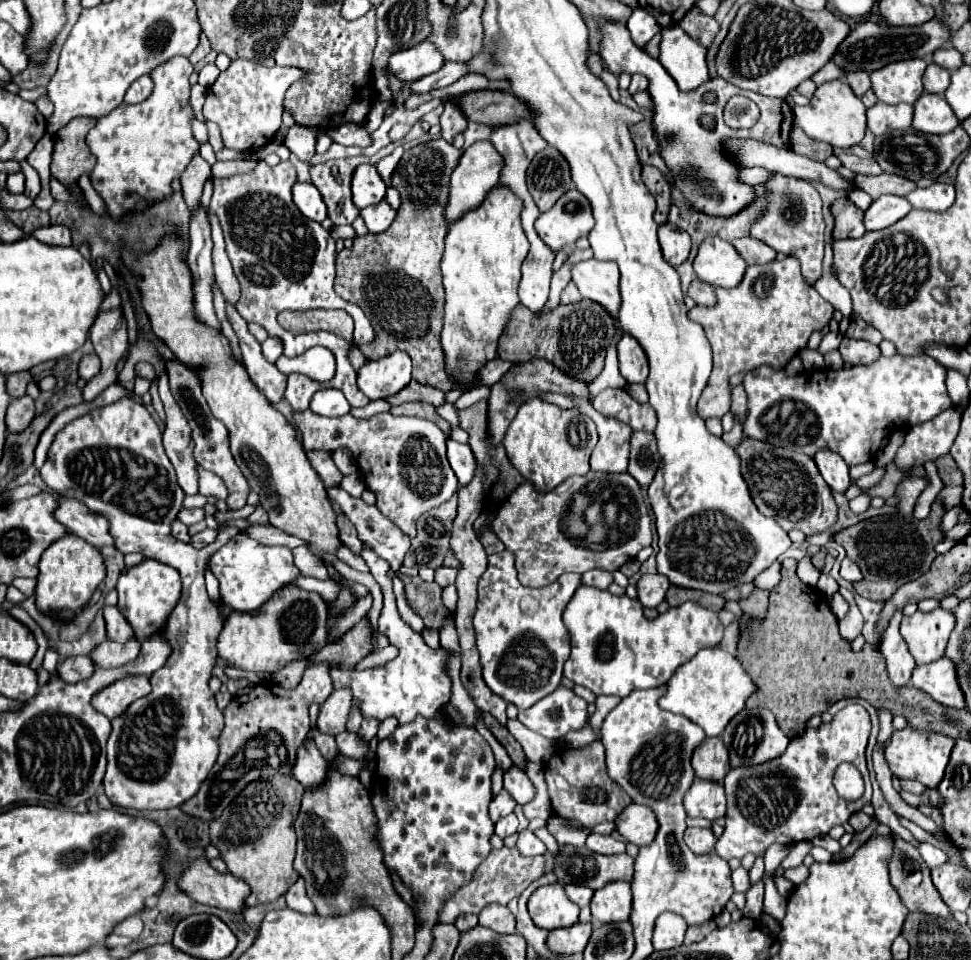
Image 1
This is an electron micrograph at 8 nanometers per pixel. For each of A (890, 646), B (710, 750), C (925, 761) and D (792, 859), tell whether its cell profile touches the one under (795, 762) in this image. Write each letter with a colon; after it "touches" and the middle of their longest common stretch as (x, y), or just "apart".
A: apart
B: touches (725, 776)
C: apart
D: touches (800, 841)

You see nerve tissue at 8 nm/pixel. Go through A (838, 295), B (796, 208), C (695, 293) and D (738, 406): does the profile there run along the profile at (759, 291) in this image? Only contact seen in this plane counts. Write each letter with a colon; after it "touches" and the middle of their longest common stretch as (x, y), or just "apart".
A: touches (823, 298)
B: touches (800, 269)
C: touches (710, 305)
D: touches (730, 399)

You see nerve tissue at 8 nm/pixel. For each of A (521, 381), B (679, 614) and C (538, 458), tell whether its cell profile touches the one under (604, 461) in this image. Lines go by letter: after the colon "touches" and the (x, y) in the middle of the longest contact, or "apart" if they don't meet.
A: touches (577, 397)
B: apart
C: touches (595, 429)

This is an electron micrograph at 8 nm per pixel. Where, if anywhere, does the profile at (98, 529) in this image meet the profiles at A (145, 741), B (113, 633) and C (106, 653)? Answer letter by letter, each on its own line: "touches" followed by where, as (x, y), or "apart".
A: touches (92, 512)
B: apart
C: apart

